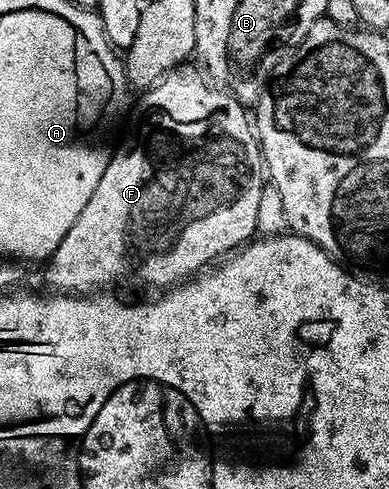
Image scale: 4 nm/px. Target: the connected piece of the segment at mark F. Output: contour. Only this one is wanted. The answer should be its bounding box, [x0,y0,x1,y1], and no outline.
[45,65,264,292]

